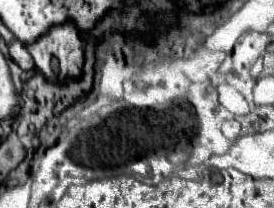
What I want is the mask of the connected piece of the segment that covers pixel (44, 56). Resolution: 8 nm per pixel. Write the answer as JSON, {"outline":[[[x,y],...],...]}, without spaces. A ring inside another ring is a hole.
{"outline":[[[72,20],[48,28],[46,34],[32,44],[24,44],[24,48],[34,58],[36,68],[52,80],[78,78],[82,72],[82,44]]]}

